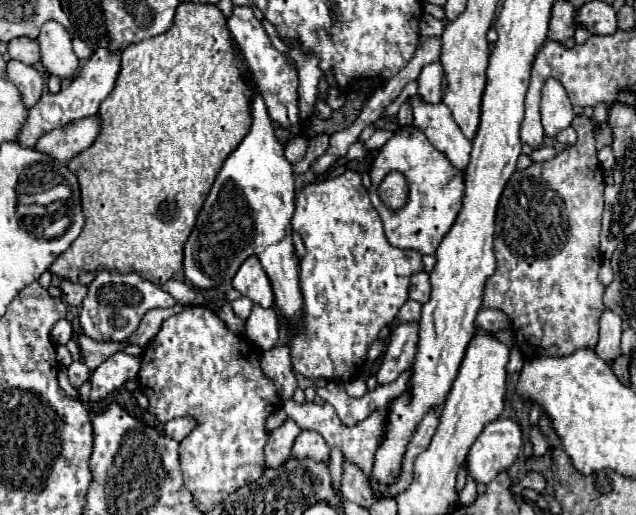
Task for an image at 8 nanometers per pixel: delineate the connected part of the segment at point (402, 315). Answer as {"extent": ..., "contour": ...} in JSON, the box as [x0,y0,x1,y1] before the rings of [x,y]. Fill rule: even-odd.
{"extent":[397,299,421,323],"contour":[[[407,299],[405,305],[399,309],[397,313],[397,321],[399,323],[409,323],[409,321],[419,321],[419,307],[421,303],[413,301],[413,299]]]}

